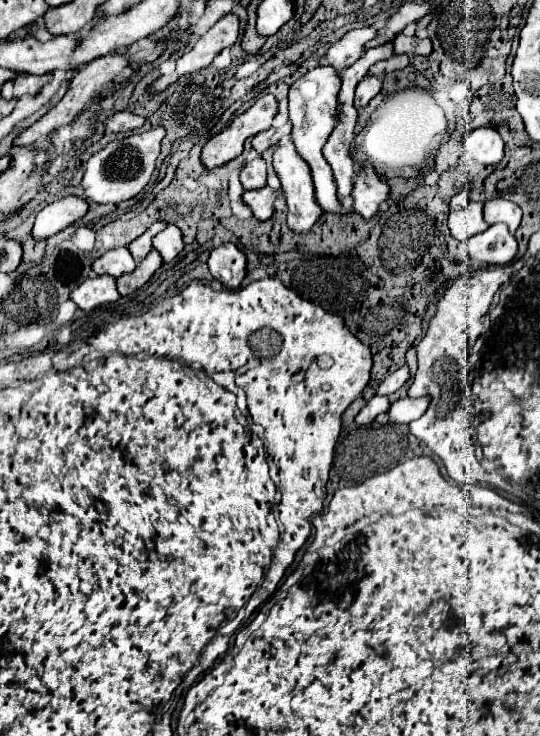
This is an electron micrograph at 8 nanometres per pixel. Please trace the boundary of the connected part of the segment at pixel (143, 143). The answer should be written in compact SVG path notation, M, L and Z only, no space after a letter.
M158 126L150 132L134 134L124 140L114 140L108 146L104 146L100 152L96 152L86 162L86 170L82 178L82 188L86 198L90 198L96 204L120 204L140 194L154 174L162 138L164 138L164 128Z

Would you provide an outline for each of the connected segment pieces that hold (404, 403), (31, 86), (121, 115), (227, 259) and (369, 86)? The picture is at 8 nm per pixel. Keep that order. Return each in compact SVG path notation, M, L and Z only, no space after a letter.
M428 396L424 398L404 398L390 406L386 414L382 414L378 420L382 424L410 424L412 420L420 418L420 414L428 408Z
M18 74L16 80L8 80L8 84L4 84L2 98L10 100L10 98L20 98L24 94L38 94L42 90L42 86L50 80L52 80L52 74L48 74L48 76L28 76L28 74L20 76Z
M116 112L112 116L108 116L104 120L104 128L106 132L112 132L112 134L118 134L118 132L128 132L128 130L136 130L136 128L142 128L146 122L144 116L136 116L132 112Z
M222 244L220 248L212 250L208 266L216 280L234 290L246 276L246 254L236 244Z
M366 76L366 78L358 84L358 88L356 88L356 98L354 98L356 108L368 106L368 102L370 102L376 94L380 94L380 90L382 90L382 82L380 82L376 76Z

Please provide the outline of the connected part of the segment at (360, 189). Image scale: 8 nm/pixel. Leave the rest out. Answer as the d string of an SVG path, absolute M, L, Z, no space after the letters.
M366 166L354 180L354 192L352 192L352 198L354 198L354 212L358 212L364 220L370 220L380 204L384 200L388 200L390 196L390 186L386 182L382 182L374 170L370 166Z

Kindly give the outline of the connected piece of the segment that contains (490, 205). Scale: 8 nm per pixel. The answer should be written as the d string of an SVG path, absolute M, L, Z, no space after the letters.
M496 198L496 200L490 200L484 204L484 220L488 224L498 224L498 222L504 222L510 232L514 234L520 226L520 220L522 220L522 210L518 204L510 202L510 200L504 200L504 198Z

